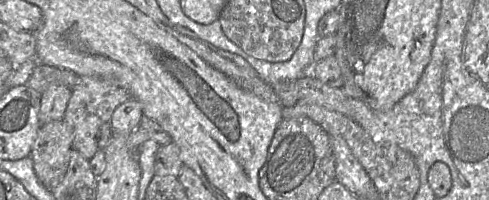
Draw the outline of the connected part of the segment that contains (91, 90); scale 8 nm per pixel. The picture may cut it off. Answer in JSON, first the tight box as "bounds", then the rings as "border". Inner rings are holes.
{"bounds":[64,77,131,161],"border":[[[80,77],[80,82],[71,90],[64,120],[73,127],[73,148],[88,161],[99,150],[97,134],[100,127],[111,121],[115,109],[131,98],[130,93],[113,81],[100,77]]]}

